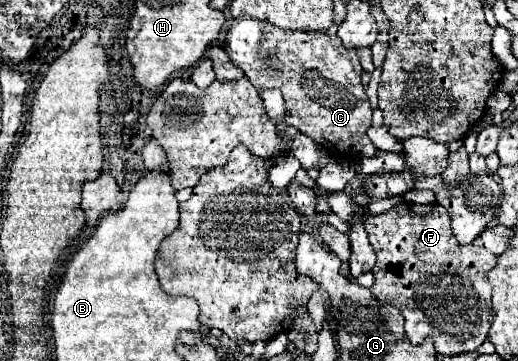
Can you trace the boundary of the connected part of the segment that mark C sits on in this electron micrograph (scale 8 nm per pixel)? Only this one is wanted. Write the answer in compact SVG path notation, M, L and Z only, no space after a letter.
M237 16L227 32L225 52L259 92L263 88L279 88L285 98L287 124L297 126L299 132L313 138L333 158L355 164L363 156L373 158L377 154L367 136L373 110L361 86L363 68L355 50L343 48L339 36L281 30L249 16Z

